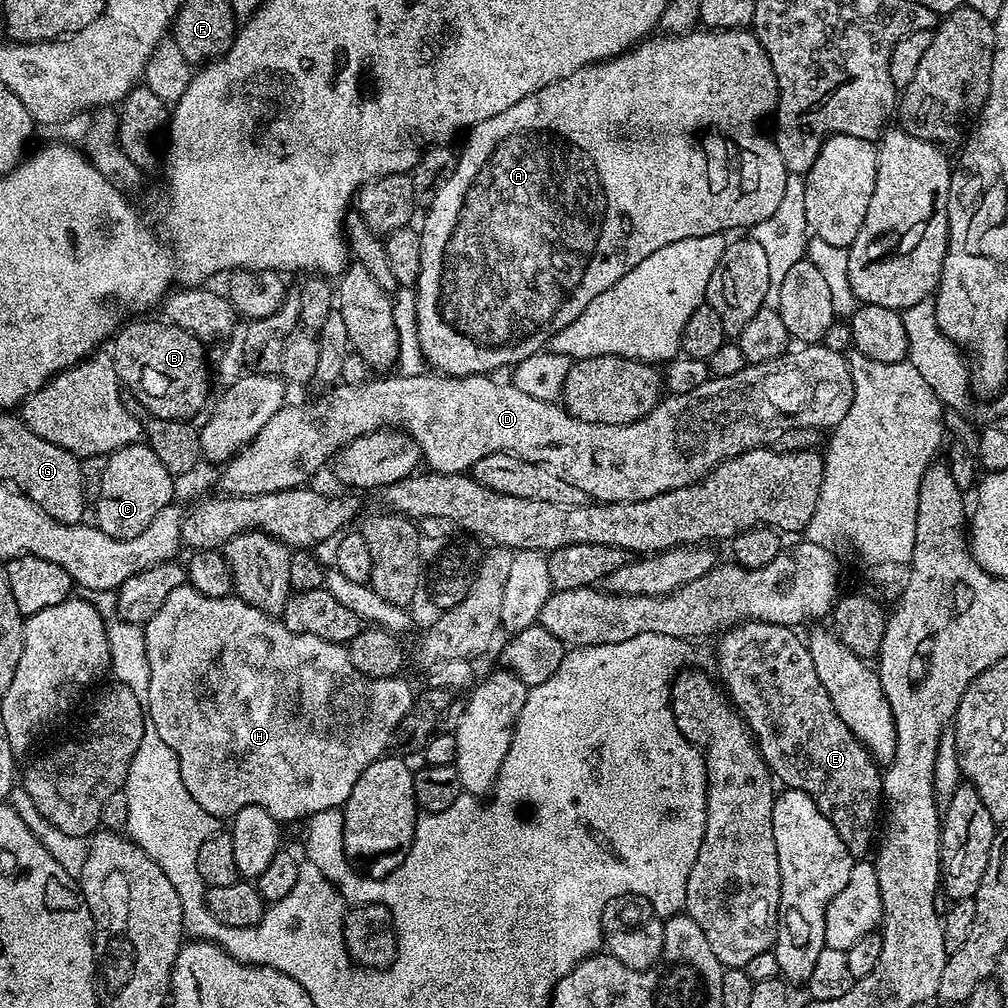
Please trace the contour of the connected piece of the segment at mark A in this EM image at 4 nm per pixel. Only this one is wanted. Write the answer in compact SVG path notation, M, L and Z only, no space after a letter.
M742 28L693 30L687 32L685 36L656 34L651 38L645 38L636 47L628 49L622 55L613 56L611 60L599 60L597 64L582 66L582 70L574 70L574 74L550 82L550 86L530 93L526 98L522 98L522 102L514 102L514 106L510 106L510 110L502 110L502 114L494 114L494 118L486 118L474 125L467 133L468 141L465 142L464 149L459 149L455 170L437 190L431 203L427 205L428 217L425 218L424 225L419 225L418 228L422 246L422 270L418 274L414 287L417 294L418 341L421 342L421 350L424 352L427 363L432 366L437 364L440 367L437 369L445 376L482 376L495 373L495 368L500 368L503 364L514 366L518 362L522 362L522 358L530 358L530 354L541 351L555 332L570 326L570 322L574 322L574 318L578 318L578 314L582 314L582 310L586 310L586 306L590 306L590 302L594 298L598 298L598 294L602 294L602 290L614 286L614 282L618 282L618 278L622 278L622 274L626 274L634 266L638 266L638 262L642 262L642 258L650 258L650 254L654 254L654 250L662 250L662 246L670 246L670 242L682 242L682 238L698 238L715 232L728 234L731 228L750 230L758 222L770 218L770 214L774 214L774 210L778 208L778 202L782 202L782 193L786 190L786 178L789 172L782 162L782 154L778 154L775 139L768 137L767 140L760 133L760 128L756 123L759 122L763 112L771 113L775 109L776 97L774 70L770 66L770 58L762 50L755 32Z

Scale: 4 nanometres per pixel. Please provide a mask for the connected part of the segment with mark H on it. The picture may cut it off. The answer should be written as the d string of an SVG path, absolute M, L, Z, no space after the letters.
M185 582L178 586L178 590L166 594L166 602L162 602L157 612L148 617L143 629L146 658L150 664L149 688L146 693L147 719L151 728L166 742L166 746L174 750L182 782L186 782L190 798L194 798L194 802L198 802L198 806L202 806L202 810L206 810L213 818L232 818L236 812L248 806L262 807L279 822L300 819L303 821L318 811L339 809L350 798L350 790L354 790L354 782L358 782L362 770L366 770L370 762L380 759L389 751L398 722L406 718L406 710L410 710L412 705L414 688L411 688L404 678L370 678L354 670L354 662L350 662L350 654L345 645L326 642L314 634L292 632L285 626L283 619L250 606L235 594L222 598L206 598L206 594L198 594L198 590Z

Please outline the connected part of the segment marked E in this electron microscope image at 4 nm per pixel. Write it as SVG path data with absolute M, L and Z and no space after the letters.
M746 620L729 627L716 644L719 679L736 711L743 716L773 777L779 783L781 780L785 789L797 788L806 793L814 806L826 814L830 826L838 830L838 838L846 842L846 850L850 850L853 858L864 858L873 851L878 836L884 795L882 768L868 753L868 748L850 732L850 726L838 718L838 710L834 710L834 702L830 702L822 678L818 678L814 670L814 658L810 658L805 637L796 632L799 631L795 627L761 620Z

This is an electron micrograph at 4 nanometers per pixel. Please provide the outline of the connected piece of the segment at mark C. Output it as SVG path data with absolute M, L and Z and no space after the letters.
M147 443L131 444L113 452L102 470L102 490L95 500L98 520L95 527L102 529L110 538L125 540L134 538L154 522L154 518L170 503L173 503L172 484L174 477L158 462L158 454Z

